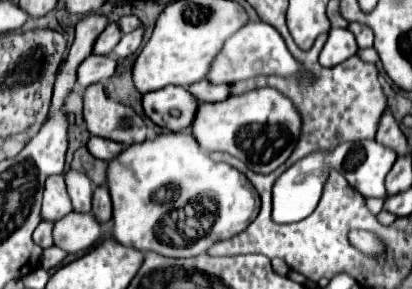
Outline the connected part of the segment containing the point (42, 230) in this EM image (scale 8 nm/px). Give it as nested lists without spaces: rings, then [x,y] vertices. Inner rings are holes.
[[[48,220],[40,222],[38,228],[34,230],[34,236],[32,236],[34,242],[36,242],[38,246],[42,246],[42,248],[50,248],[50,246],[54,246],[52,230],[54,230],[54,222],[48,222]]]

